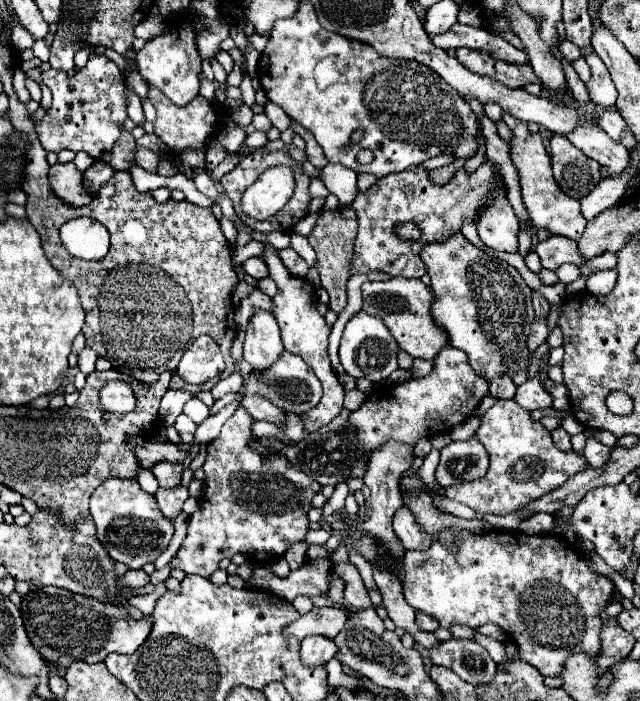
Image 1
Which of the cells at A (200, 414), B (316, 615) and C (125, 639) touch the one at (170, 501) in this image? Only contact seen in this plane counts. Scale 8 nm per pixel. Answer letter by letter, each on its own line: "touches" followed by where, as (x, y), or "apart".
A: apart
B: apart
C: apart

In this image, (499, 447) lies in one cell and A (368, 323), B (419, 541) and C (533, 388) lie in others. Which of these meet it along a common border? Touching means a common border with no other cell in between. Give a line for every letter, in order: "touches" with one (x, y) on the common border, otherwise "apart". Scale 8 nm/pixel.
A: apart
B: apart
C: touches (520, 406)

